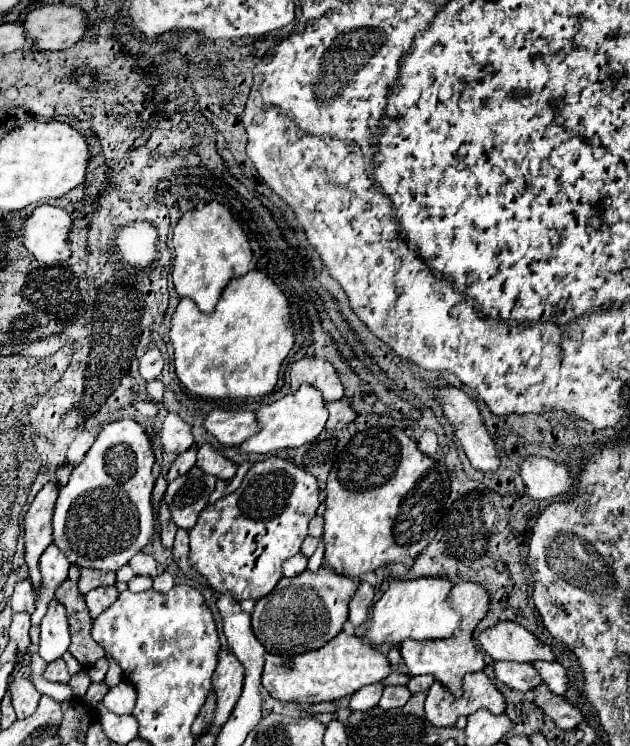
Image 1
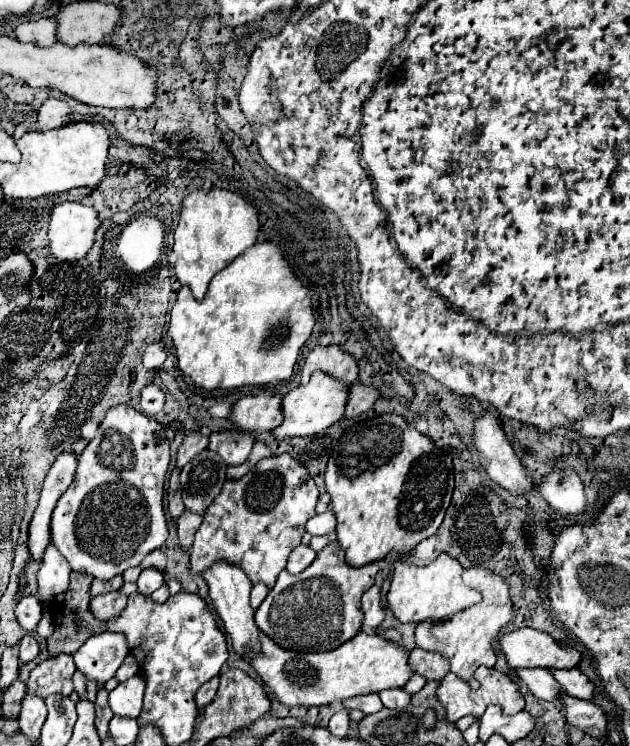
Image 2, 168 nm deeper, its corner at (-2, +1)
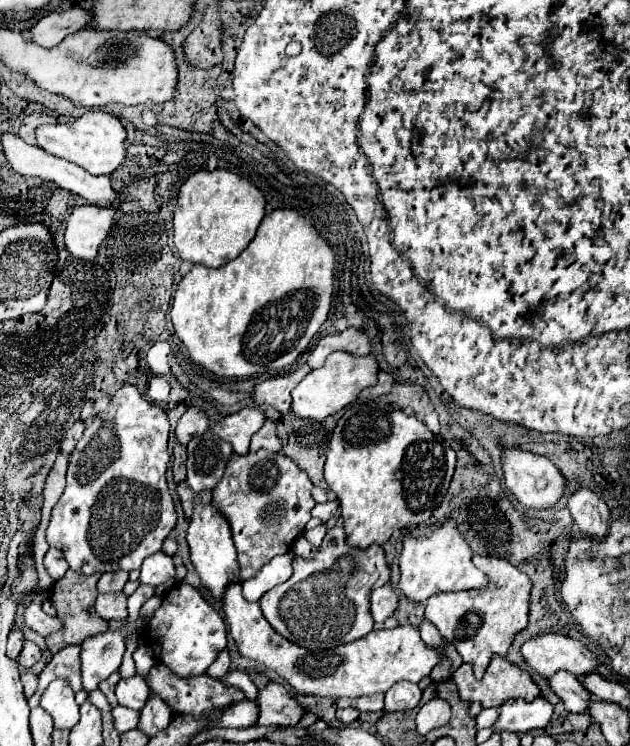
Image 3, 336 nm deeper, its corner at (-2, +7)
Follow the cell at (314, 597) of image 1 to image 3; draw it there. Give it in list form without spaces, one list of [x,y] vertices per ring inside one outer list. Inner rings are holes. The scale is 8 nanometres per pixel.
[[[337,523],[327,531],[315,557],[295,557],[293,575],[269,589],[259,599],[259,605],[271,627],[291,643],[311,651],[335,649],[365,637],[373,629],[375,621],[369,611],[369,597],[383,571],[387,571],[383,549],[379,545],[371,545],[369,549],[347,545],[343,525]]]

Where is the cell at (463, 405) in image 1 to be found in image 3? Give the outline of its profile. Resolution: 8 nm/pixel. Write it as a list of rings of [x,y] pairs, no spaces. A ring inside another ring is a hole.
[[[505,449],[503,453],[503,475],[507,489],[517,497],[517,501],[529,509],[551,509],[563,497],[567,479],[563,473],[543,455],[533,455],[521,449]]]

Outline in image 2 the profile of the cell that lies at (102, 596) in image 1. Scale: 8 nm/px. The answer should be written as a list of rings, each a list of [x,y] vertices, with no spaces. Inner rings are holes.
[[[113,591],[113,593],[97,595],[91,599],[91,613],[95,615],[95,619],[107,621],[117,617],[125,605],[127,605],[127,597],[121,591]]]

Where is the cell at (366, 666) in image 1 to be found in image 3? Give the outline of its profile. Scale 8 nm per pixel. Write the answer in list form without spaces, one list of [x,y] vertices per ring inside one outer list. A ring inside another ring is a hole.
[[[231,581],[231,585],[227,585],[227,593],[223,595],[223,611],[239,653],[271,671],[277,671],[297,689],[297,693],[303,695],[357,699],[373,693],[387,693],[387,689],[391,689],[397,681],[419,683],[431,673],[435,665],[441,663],[441,653],[425,645],[419,629],[413,625],[373,629],[367,637],[329,651],[309,651],[305,647],[299,647],[281,637],[267,623],[259,609],[259,603],[247,603],[241,593],[241,581]]]

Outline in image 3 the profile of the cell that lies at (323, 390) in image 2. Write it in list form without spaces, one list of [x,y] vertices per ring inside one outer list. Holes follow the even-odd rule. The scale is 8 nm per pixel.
[[[335,351],[327,357],[325,365],[319,369],[313,369],[295,389],[293,389],[293,405],[291,413],[303,419],[317,419],[323,421],[325,417],[341,411],[343,407],[351,405],[359,393],[365,387],[371,387],[377,383],[379,373],[379,361],[373,355],[367,357],[355,357],[345,351]]]

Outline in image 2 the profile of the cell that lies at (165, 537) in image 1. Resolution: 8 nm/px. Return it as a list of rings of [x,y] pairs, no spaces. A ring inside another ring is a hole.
[[[173,491],[169,495],[169,515],[171,515],[171,521],[177,521],[179,515],[183,513],[183,501],[181,501],[181,491]]]

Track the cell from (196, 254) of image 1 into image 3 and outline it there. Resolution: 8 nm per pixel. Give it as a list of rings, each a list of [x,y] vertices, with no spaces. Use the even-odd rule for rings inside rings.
[[[225,169],[199,171],[179,187],[173,215],[173,243],[183,261],[217,269],[247,249],[263,215],[265,197],[253,183]]]

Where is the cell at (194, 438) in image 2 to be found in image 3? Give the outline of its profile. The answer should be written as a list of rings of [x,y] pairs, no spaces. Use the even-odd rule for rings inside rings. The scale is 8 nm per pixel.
[[[189,407],[189,409],[183,413],[183,417],[179,419],[175,433],[177,433],[177,439],[179,439],[183,445],[187,445],[187,443],[191,441],[191,437],[201,435],[207,427],[209,427],[207,413],[205,413],[203,409],[199,409],[199,407]]]

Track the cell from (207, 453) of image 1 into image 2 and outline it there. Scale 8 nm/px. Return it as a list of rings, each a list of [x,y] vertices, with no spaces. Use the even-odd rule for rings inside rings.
[[[219,431],[219,433],[211,433],[209,437],[209,449],[219,453],[219,457],[227,465],[245,463],[253,443],[255,443],[253,437],[241,431]]]

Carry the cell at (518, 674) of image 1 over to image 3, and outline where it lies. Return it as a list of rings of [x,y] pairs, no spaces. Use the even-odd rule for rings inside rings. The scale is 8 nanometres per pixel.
[[[567,671],[555,673],[553,677],[549,677],[549,685],[557,693],[557,697],[565,703],[567,711],[587,713],[589,703],[591,703],[591,693],[571,673]]]

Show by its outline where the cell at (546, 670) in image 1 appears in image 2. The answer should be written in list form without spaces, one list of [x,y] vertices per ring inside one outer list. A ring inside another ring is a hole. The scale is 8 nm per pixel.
[[[579,669],[551,671],[551,675],[555,677],[557,683],[561,683],[561,687],[565,689],[567,695],[577,697],[577,699],[591,699],[593,685],[589,683],[589,679],[587,679]]]

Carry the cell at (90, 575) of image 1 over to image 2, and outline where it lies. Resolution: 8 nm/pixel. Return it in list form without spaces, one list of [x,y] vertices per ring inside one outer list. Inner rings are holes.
[[[117,575],[115,579],[111,579],[111,581],[93,579],[89,593],[91,593],[91,595],[101,595],[101,593],[107,593],[107,591],[117,591],[119,585],[121,585],[121,577],[119,577],[119,575]]]

